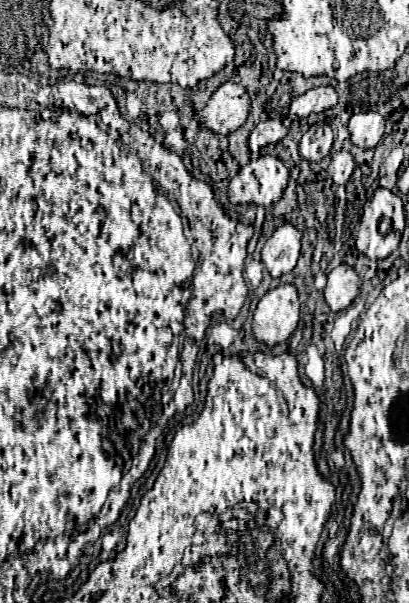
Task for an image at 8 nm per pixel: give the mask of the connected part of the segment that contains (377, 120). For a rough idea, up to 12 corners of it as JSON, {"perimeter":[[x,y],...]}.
{"perimeter":[[352,115],[350,141],[372,149],[384,135],[384,117]]}

